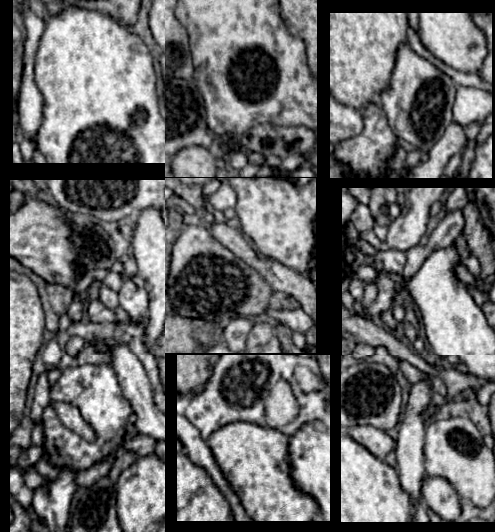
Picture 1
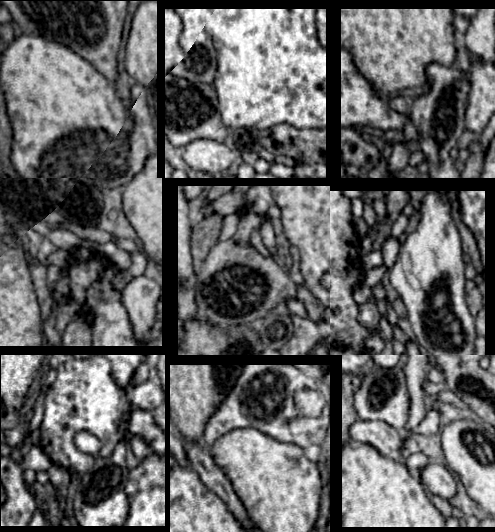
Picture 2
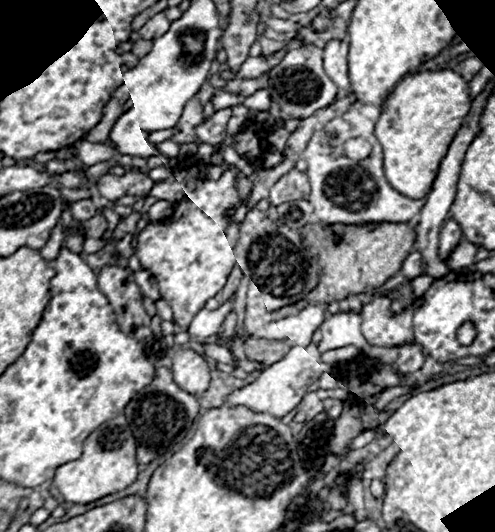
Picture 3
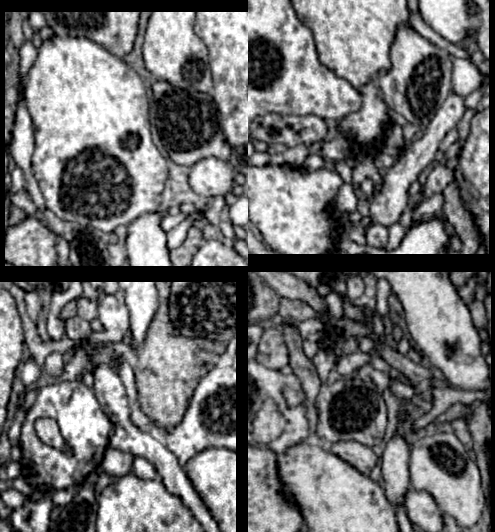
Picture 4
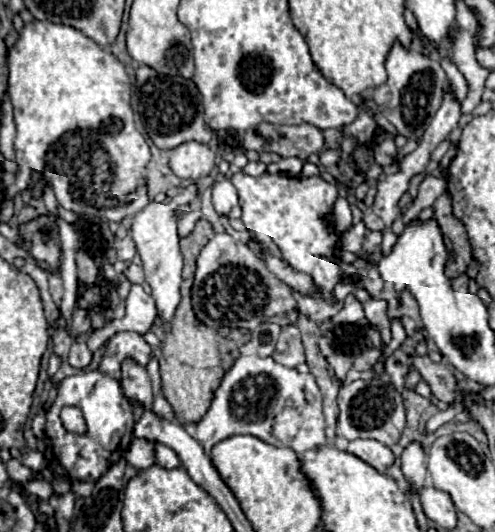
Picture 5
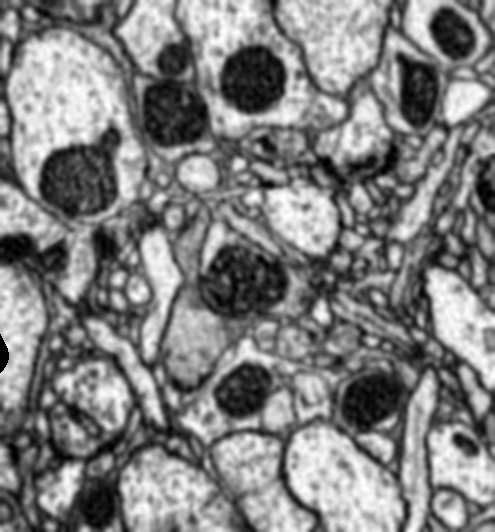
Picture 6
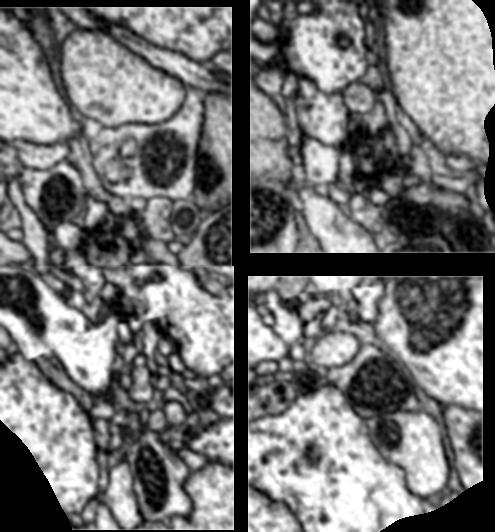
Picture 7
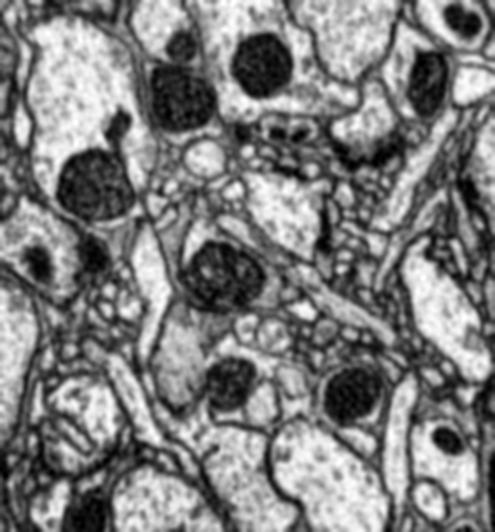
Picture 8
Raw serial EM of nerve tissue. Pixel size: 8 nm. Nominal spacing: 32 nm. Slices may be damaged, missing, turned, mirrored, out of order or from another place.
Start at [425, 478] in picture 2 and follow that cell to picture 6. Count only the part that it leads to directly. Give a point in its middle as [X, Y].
[448, 506]

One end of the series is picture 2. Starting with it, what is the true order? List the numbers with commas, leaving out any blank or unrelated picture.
2, 7, 3, 5, 4, 1, 8, 6

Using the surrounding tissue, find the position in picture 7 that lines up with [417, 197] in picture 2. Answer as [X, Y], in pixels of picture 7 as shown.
[125, 396]

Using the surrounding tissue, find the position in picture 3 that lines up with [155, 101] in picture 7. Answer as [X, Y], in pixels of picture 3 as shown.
[405, 170]

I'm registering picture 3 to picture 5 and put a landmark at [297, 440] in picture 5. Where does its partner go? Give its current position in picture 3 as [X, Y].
[365, 131]

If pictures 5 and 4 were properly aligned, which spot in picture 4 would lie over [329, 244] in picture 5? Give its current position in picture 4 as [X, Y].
[335, 234]

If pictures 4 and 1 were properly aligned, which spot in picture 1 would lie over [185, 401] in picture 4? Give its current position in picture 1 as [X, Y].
[208, 375]

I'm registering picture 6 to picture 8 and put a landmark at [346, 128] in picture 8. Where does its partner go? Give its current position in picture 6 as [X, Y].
[337, 142]

